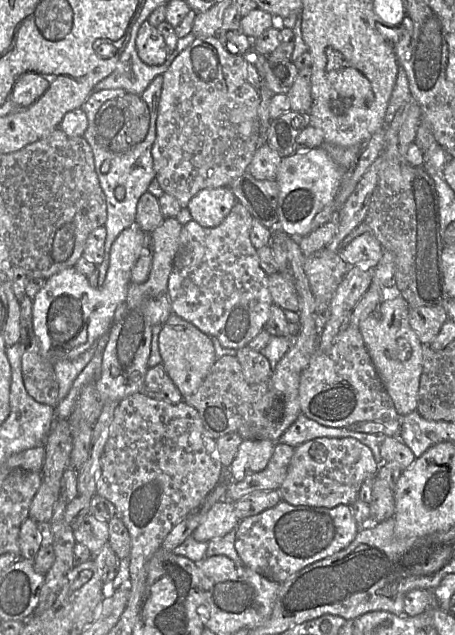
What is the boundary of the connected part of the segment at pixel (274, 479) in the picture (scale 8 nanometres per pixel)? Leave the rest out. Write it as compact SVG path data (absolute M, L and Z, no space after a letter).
M277 442L273 454L262 471L245 477L240 482L228 483L226 499L236 502L254 492L279 490L283 483L294 454L294 448Z

